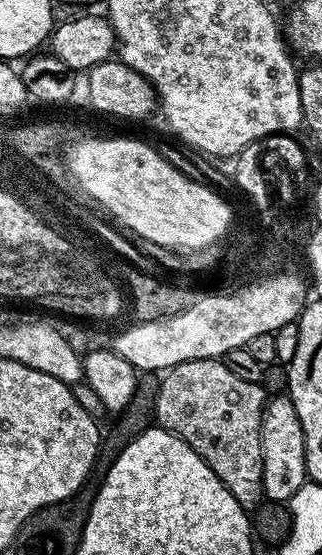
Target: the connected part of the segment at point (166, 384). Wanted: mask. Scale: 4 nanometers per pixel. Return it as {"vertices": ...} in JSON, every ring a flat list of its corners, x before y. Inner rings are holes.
{"vertices":[[216,358,204,360,188,360,179,366,173,366,165,371,158,388,156,400,156,422,161,429,172,432,176,437,182,438,194,449,216,472,216,476,236,496,243,510,253,512,262,505,262,473,264,460,262,459,262,411,266,409,268,394,262,391,263,387,256,382,240,380,235,376,225,361]]}

